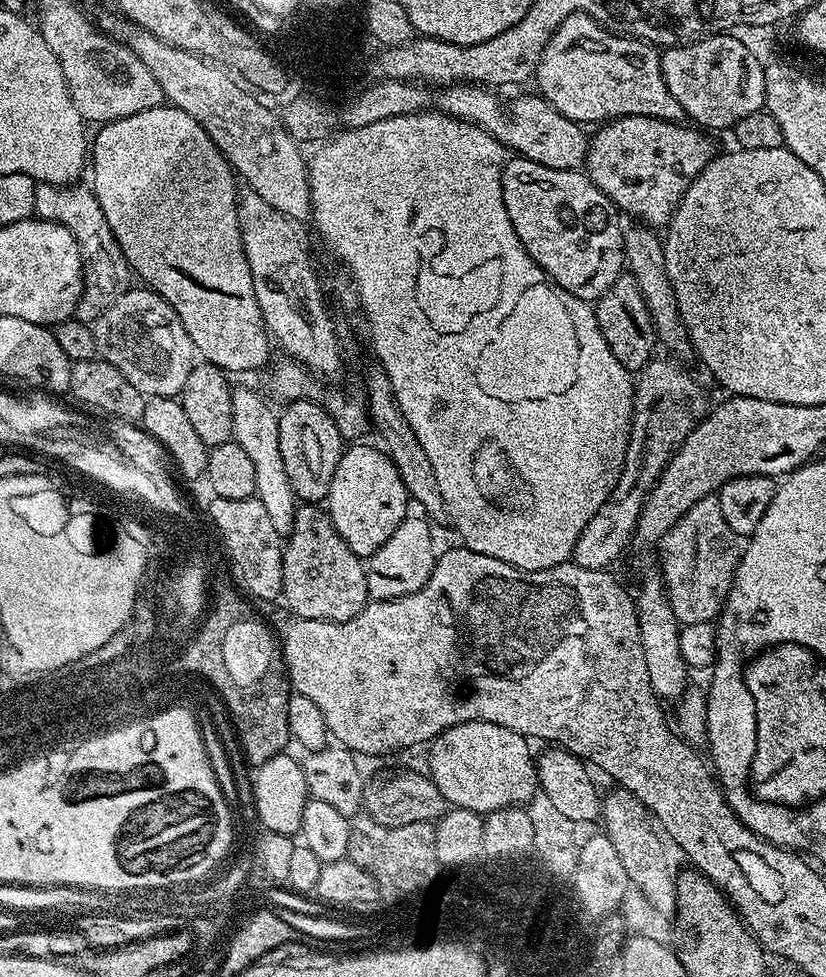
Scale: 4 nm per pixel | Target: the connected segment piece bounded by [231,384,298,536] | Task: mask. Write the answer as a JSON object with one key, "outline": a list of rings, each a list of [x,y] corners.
{"outline":[[[235,385],[231,394],[231,430],[233,443],[249,455],[254,467],[256,499],[262,502],[264,513],[273,524],[276,533],[286,536],[292,531],[298,501],[293,494],[283,465],[281,446],[278,441],[279,415],[276,410],[254,390]]]}

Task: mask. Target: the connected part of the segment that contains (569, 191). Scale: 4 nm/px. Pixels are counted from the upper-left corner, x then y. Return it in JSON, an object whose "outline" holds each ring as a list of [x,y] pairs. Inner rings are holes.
{"outline":[[[516,156],[505,163],[502,174],[500,175],[500,181],[502,182],[502,202],[506,202],[506,214],[514,226],[514,234],[518,234],[518,238],[526,250],[526,254],[530,254],[530,258],[534,258],[534,262],[538,262],[538,266],[542,266],[542,270],[547,274],[549,280],[552,280],[558,286],[562,286],[562,290],[574,294],[574,298],[582,298],[589,302],[599,300],[601,294],[625,271],[624,228],[622,227],[622,223],[620,224],[622,216],[616,205],[612,204],[610,200],[602,194],[602,190],[598,190],[598,186],[594,186],[592,179],[583,171],[573,170],[571,168],[558,170],[550,166],[542,166],[538,162],[526,159],[524,156]]]}

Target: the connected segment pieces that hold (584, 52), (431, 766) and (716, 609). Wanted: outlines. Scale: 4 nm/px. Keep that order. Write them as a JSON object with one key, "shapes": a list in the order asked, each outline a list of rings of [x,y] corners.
{"shapes":[[[[575,12],[554,30],[550,42],[546,42],[536,75],[534,77],[535,91],[543,96],[558,114],[570,118],[574,123],[581,126],[599,125],[601,122],[617,120],[623,116],[645,116],[646,118],[658,118],[659,120],[675,120],[677,122],[685,119],[682,106],[670,94],[666,82],[662,78],[662,66],[660,65],[659,47],[647,40],[638,40],[634,36],[617,34],[604,28],[592,16],[585,12]]],[[[475,720],[462,722],[435,736],[427,745],[427,775],[453,808],[481,814],[524,806],[538,789],[536,760],[527,748],[526,738],[506,726]]],[[[707,496],[695,503],[664,536],[661,550],[660,573],[676,620],[682,626],[715,621],[732,588],[740,553],[737,537],[722,517],[719,497]]]]}

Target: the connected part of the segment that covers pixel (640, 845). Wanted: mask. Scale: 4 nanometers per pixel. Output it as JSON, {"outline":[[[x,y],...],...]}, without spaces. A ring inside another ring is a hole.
{"outline":[[[617,787],[615,791],[603,797],[601,812],[607,816],[608,830],[612,833],[616,852],[624,860],[628,872],[636,877],[645,892],[649,892],[649,900],[652,900],[661,911],[668,912],[669,908],[672,908],[670,862],[663,849],[660,849],[660,844],[656,843],[656,838],[652,836],[651,829],[656,825],[654,817],[648,811],[648,807],[638,802],[638,798],[634,798],[634,794],[621,787]]]}

